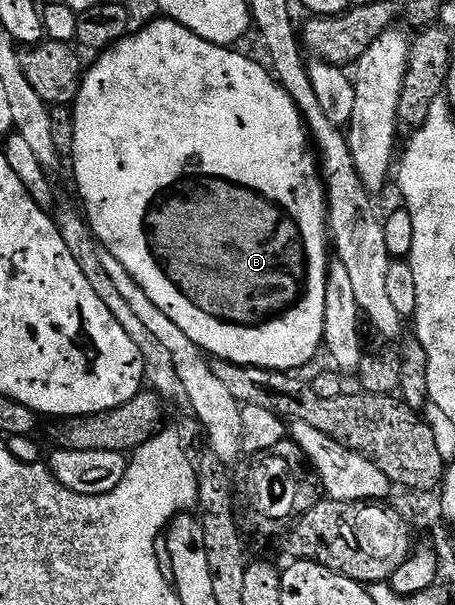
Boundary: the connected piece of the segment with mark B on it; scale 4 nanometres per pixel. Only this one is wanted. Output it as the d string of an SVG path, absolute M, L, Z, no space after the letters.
M161 16L158 19L158 22L153 22L150 26L143 27L142 30L134 29L115 43L114 46L96 55L97 63L90 70L88 67L84 71L81 87L77 93L77 100L71 107L73 119L75 120L75 144L73 145L71 161L73 161L73 174L77 177L77 190L81 193L82 200L85 201L83 214L88 221L89 229L92 230L96 241L111 256L115 256L115 260L119 260L119 264L123 264L124 273L133 276L139 287L143 288L143 292L151 298L152 303L165 316L169 316L206 355L231 364L254 366L259 369L286 372L300 371L300 366L307 365L316 356L317 350L319 354L325 341L323 336L323 312L327 308L327 272L331 261L331 239L329 237L329 216L325 205L325 187L321 180L319 159L316 153L311 152L311 139L309 131L305 129L305 120L301 117L295 100L291 100L291 96L281 87L281 83L277 81L276 77L266 67L265 71L255 59L240 54L240 49L211 44L207 40L195 36L190 30L180 26L178 22L172 22L170 18Z

